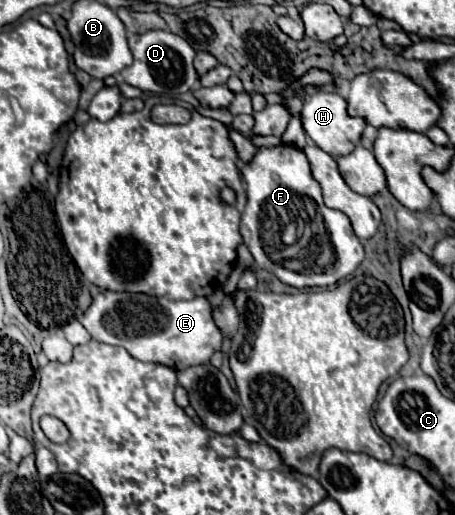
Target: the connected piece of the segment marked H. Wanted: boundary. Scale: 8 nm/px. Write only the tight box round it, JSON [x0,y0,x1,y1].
[300,92,366,156]

